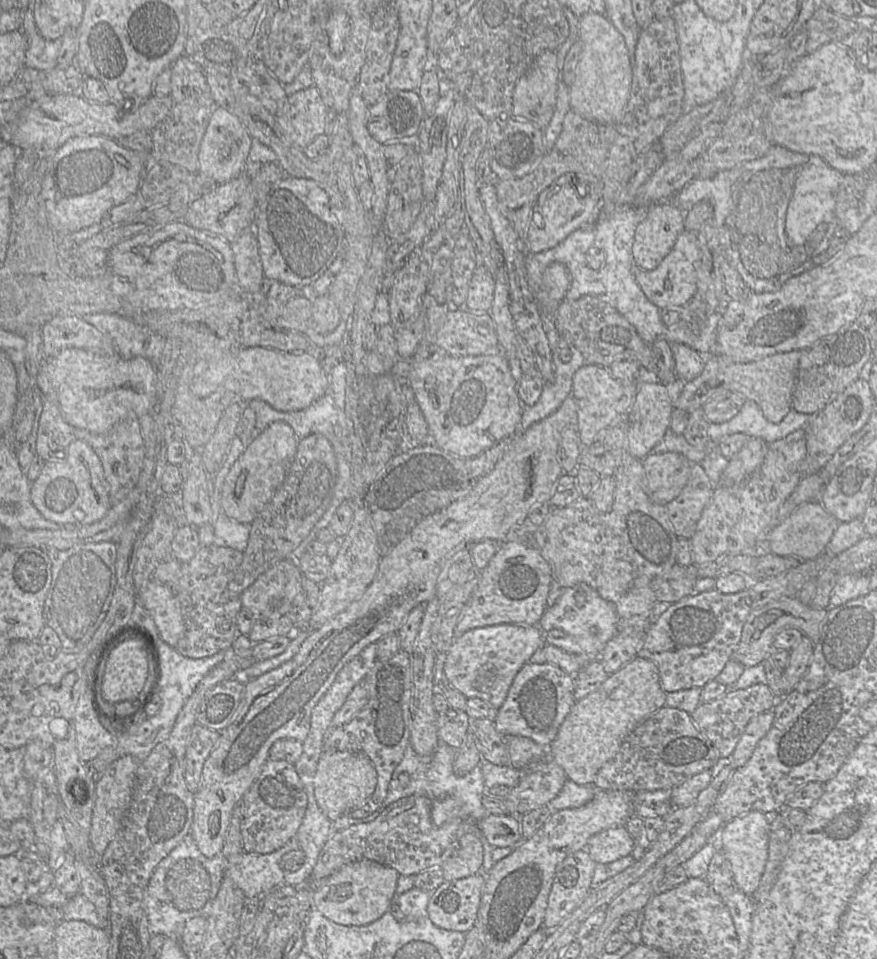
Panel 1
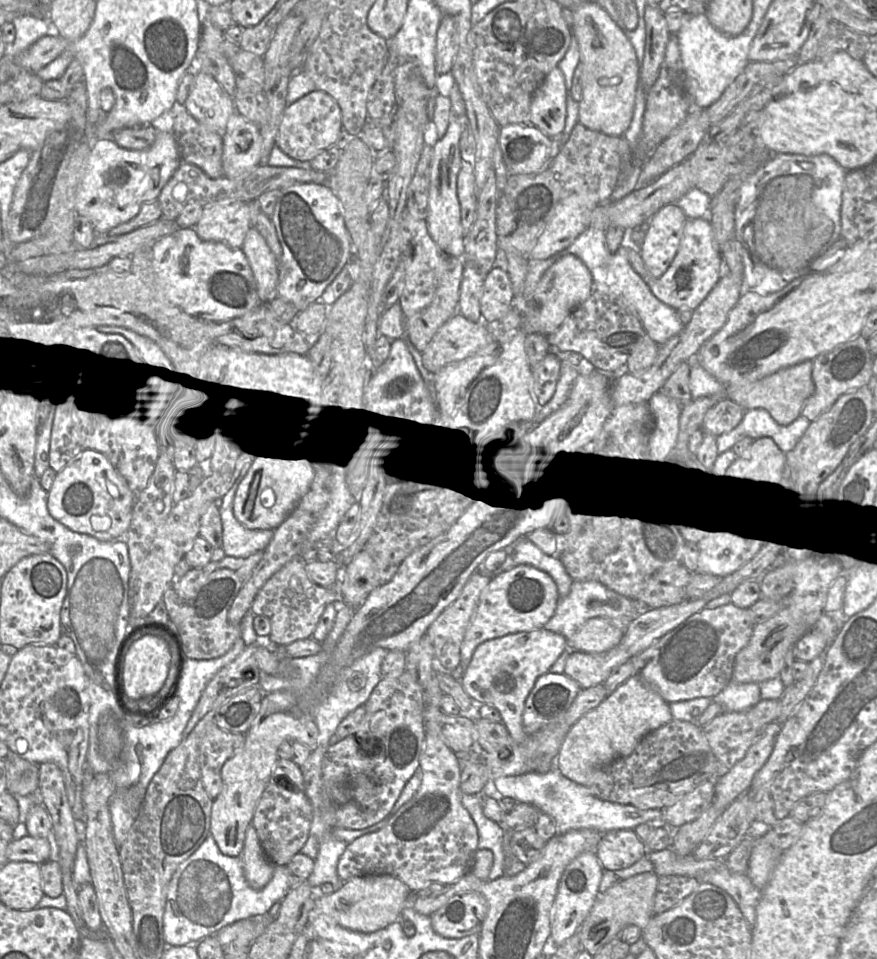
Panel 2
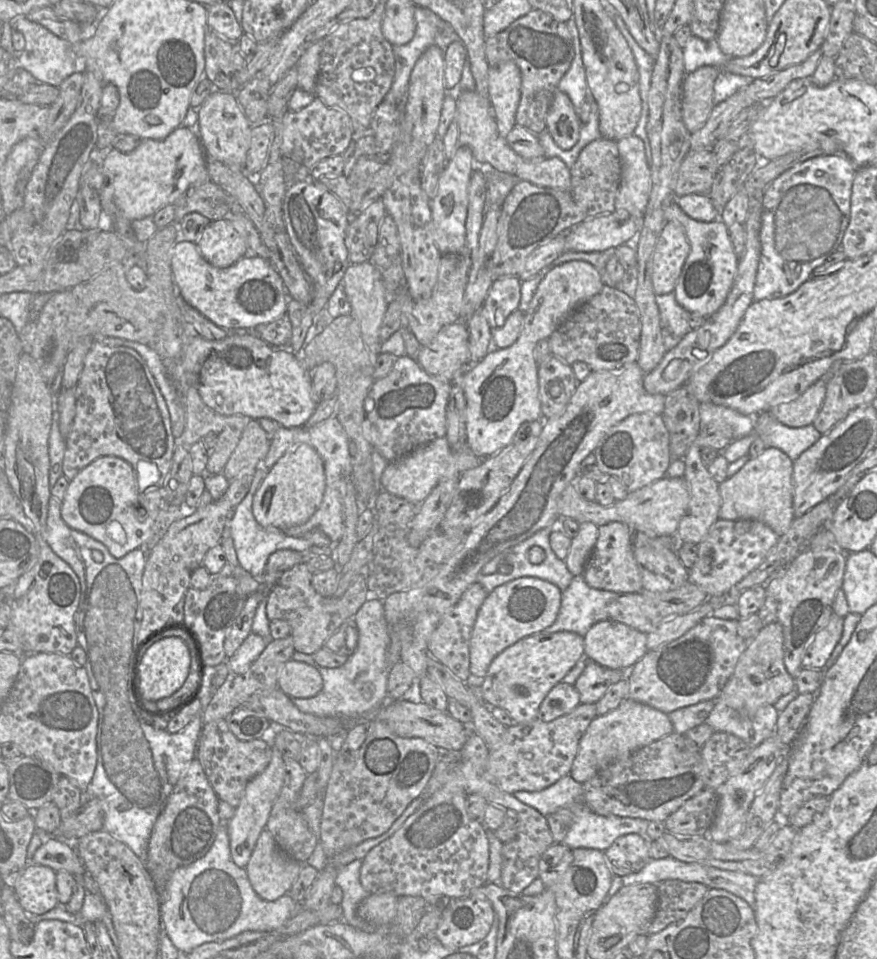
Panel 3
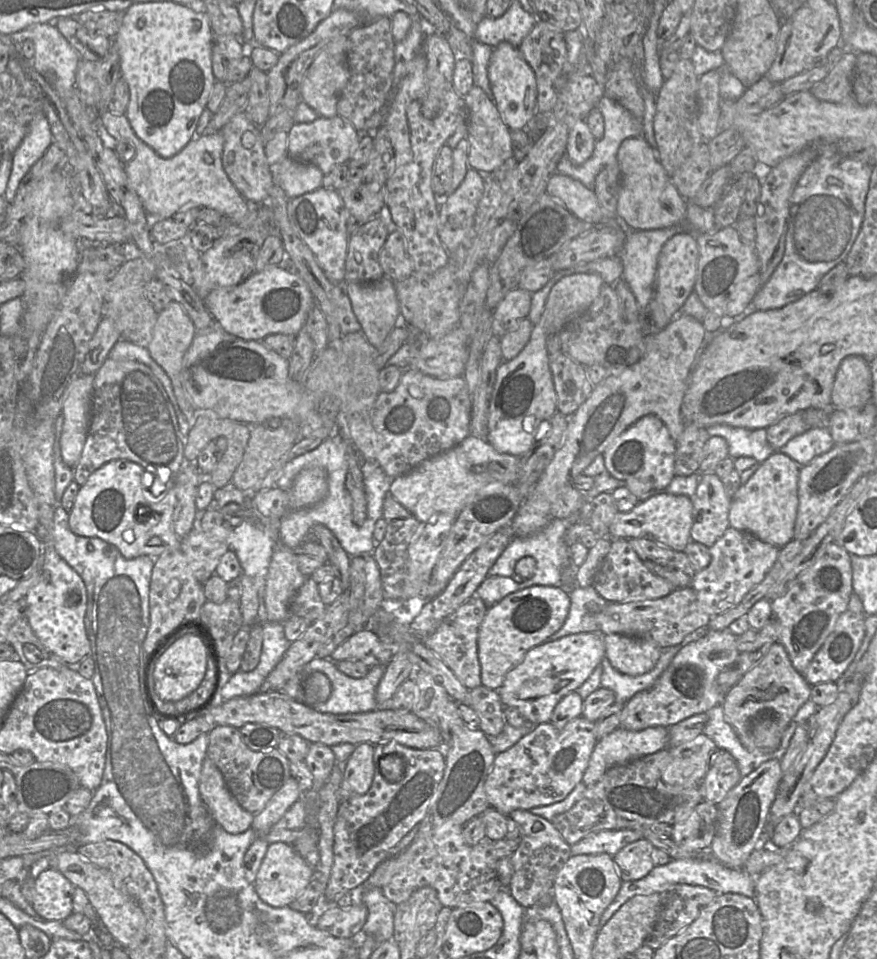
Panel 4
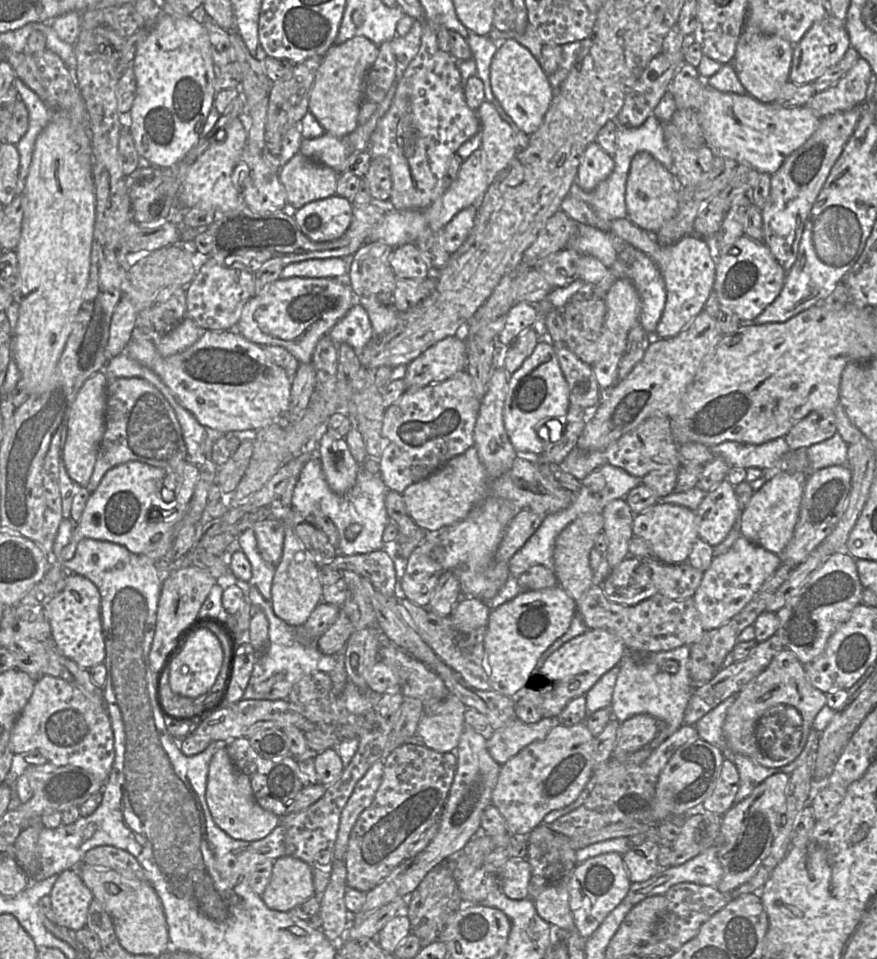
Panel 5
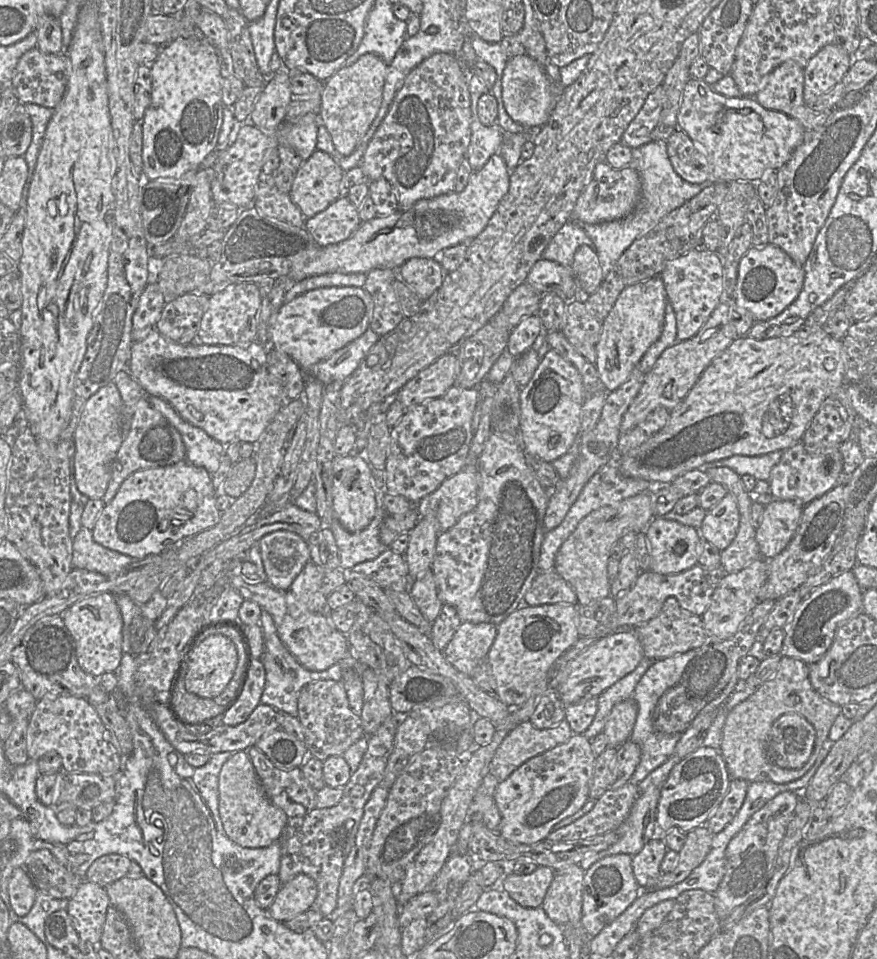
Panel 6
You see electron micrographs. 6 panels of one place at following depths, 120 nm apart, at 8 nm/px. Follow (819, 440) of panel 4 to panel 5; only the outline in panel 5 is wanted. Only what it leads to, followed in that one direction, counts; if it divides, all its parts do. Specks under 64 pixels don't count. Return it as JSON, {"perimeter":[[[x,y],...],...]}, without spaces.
{"perimeter":[[[836,433],[831,438],[808,447],[806,453],[811,470],[834,465],[846,465],[848,444],[839,433]]]}

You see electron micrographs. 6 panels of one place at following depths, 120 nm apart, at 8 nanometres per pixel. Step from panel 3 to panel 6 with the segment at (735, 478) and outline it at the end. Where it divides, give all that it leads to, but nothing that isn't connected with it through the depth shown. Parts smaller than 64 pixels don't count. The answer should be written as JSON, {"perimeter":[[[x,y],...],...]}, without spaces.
{"perimeter":[[[773,499],[765,506],[762,519],[756,525],[756,540],[763,558],[773,559],[789,544],[799,526],[802,508],[797,501],[779,499]]]}

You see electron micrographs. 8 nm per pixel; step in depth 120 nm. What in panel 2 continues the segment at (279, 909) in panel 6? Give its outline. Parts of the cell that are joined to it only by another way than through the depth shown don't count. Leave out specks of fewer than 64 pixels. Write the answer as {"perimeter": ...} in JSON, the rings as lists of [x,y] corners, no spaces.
{"perimeter":[[[251,825],[246,830],[239,858],[249,886],[254,890],[263,889],[272,878],[275,865],[265,856],[256,829]]]}

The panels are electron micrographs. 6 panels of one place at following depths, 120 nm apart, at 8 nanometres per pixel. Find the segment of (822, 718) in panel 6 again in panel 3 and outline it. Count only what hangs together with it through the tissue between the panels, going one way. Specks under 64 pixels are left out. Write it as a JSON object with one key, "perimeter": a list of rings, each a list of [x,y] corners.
{"perimeter":[[[778,621],[764,626],[755,638],[747,642],[746,648],[740,656],[732,676],[716,700],[753,719],[755,712],[761,706],[768,704],[774,706],[782,696],[796,691],[795,679],[788,673],[784,664],[783,642],[782,627]]]}

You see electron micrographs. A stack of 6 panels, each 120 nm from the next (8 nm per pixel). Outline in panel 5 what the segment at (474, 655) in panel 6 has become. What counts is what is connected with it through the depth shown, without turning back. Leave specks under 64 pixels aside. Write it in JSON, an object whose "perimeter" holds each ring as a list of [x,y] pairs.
{"perimeter":[[[461,597],[451,616],[459,631],[470,633],[486,627],[490,611],[486,603],[479,599]]]}

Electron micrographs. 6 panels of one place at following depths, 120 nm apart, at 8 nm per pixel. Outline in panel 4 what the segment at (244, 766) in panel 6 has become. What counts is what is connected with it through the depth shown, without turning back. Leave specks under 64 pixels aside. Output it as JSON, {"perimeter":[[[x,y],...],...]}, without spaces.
{"perimeter":[[[207,757],[201,769],[199,792],[213,820],[225,831],[240,834],[251,828],[254,814],[239,805],[227,788],[221,771]]]}

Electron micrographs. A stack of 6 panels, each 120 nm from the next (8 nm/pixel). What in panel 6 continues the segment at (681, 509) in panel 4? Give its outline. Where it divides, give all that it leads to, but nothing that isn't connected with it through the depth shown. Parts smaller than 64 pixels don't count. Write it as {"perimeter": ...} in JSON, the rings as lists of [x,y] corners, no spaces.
{"perimeter":[[[655,516],[643,531],[650,547],[649,570],[675,574],[695,566],[703,539],[698,529]]]}

